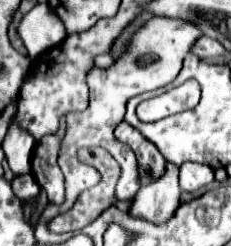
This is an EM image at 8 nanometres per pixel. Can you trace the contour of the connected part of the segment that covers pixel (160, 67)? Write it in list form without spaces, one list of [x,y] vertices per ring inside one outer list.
[[[152,17],[128,45],[122,59],[118,59],[110,69],[92,69],[88,73],[90,85],[90,103],[126,103],[130,97],[144,91],[154,91],[166,87],[176,79],[182,69],[186,53],[190,53],[194,41],[204,33],[192,23],[170,17]]]

